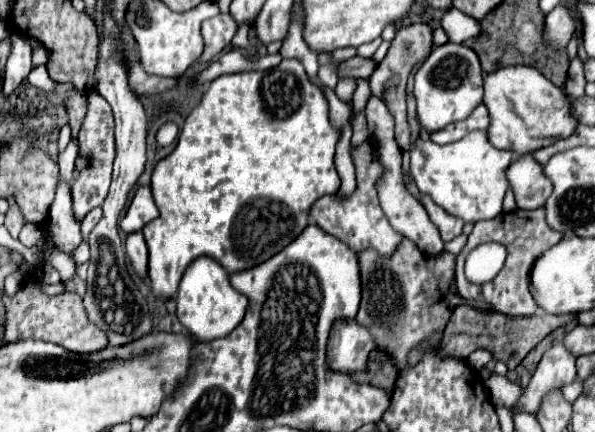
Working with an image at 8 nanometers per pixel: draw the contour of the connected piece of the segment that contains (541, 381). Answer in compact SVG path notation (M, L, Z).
M562 342L546 350L530 384L526 386L524 394L514 404L516 410L526 412L526 414L536 414L540 396L544 396L544 392L550 392L550 388L562 388L564 384L570 384L576 380L574 362L576 358L566 350Z

